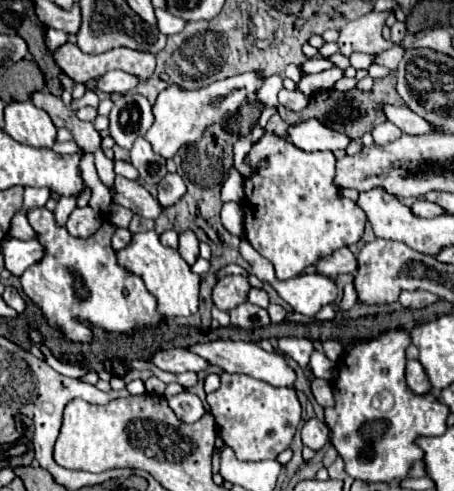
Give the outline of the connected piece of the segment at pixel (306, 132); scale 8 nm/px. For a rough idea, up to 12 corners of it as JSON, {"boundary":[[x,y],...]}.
{"boundary":[[315,118],[291,126],[287,140],[307,152],[345,150],[347,134]]}

